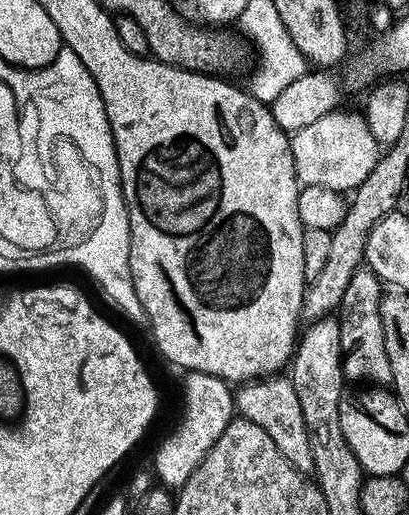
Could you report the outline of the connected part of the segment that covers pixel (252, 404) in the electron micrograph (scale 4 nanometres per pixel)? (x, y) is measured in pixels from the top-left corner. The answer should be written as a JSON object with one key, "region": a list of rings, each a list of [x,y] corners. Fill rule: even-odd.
{"region":[[[269,376],[245,382],[235,391],[236,410],[239,417],[258,424],[278,444],[278,452],[294,464],[300,474],[311,475],[314,471],[314,448],[310,448],[310,436],[306,432],[306,420],[302,416],[302,404],[298,404],[298,392],[288,376]]]}

